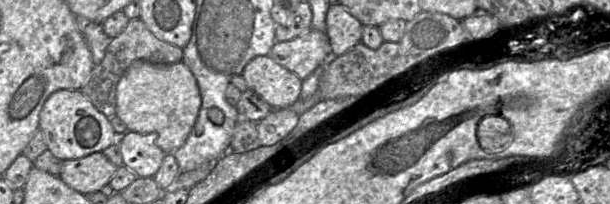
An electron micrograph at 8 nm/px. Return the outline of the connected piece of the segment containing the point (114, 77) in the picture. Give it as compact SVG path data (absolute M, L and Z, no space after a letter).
M141 18L130 19L126 28L112 38L102 62L94 65L88 83L80 90L90 99L92 104L106 117L116 115L116 86L128 69L136 60L144 60L153 64L174 64L182 61L183 49L171 43L159 40L145 25Z

